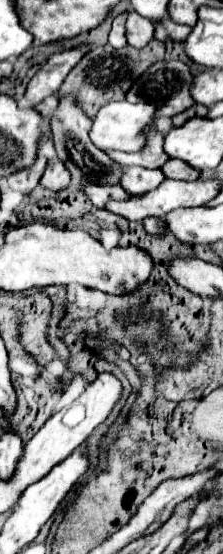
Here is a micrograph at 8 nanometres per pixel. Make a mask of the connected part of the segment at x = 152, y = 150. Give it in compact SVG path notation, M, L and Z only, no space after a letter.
M149 132L149 142L139 152L105 152L119 166L145 166L145 168L161 168L167 162L163 152L163 136Z

